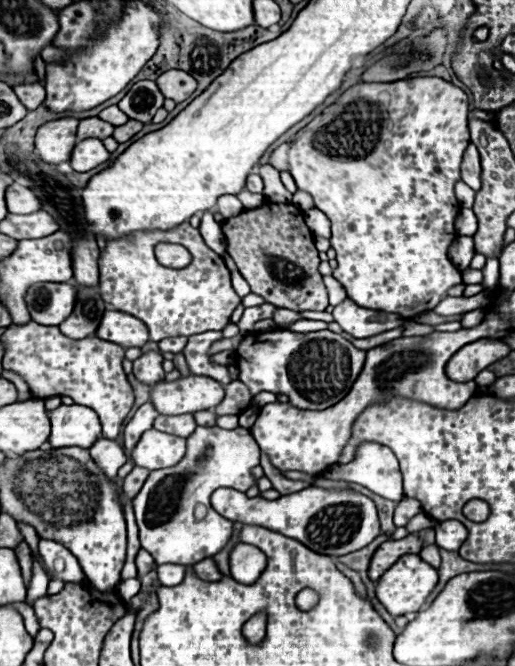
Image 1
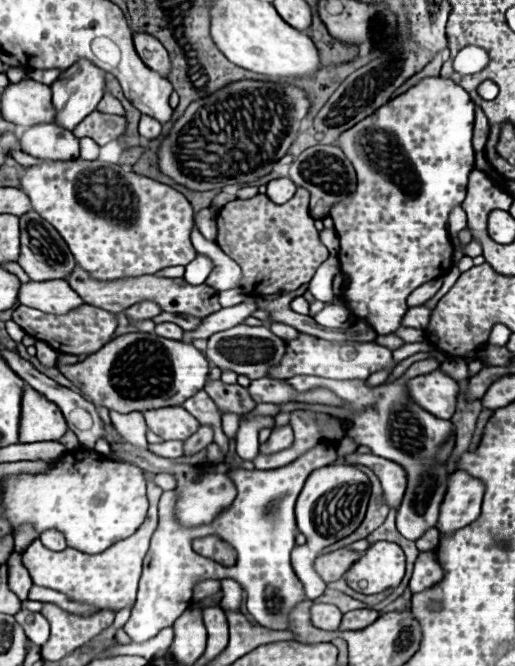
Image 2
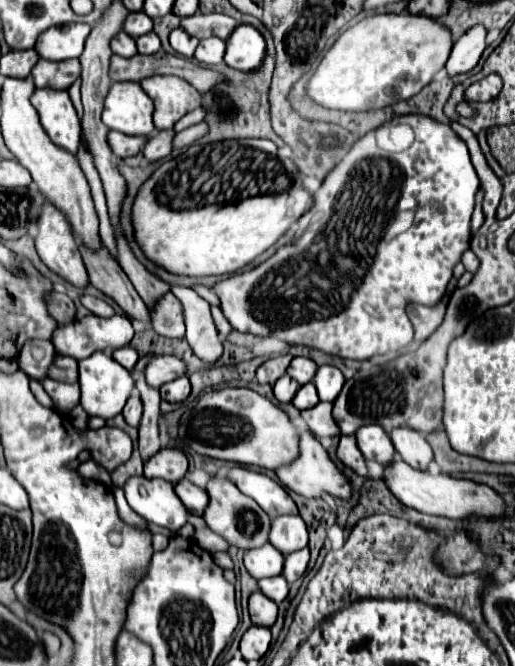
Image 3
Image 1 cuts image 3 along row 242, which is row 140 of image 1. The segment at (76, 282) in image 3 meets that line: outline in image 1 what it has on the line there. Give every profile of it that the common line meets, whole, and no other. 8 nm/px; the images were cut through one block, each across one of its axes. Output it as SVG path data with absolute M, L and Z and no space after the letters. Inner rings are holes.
M60 118L48 122L36 132L36 150L48 164L60 164L70 160L70 152L76 144L76 118Z

